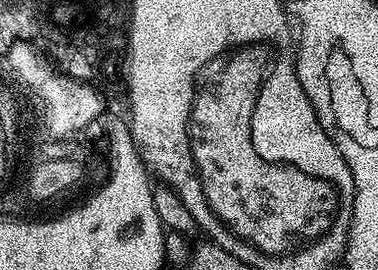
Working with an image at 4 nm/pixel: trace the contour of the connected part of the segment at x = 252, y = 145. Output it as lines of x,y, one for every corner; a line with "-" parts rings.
289,55
283,65
275,69
273,77
263,77
257,85
255,93
247,101
245,107
245,137
251,155
269,169
303,169
327,179
333,179
341,185
343,193
343,233
345,227
351,227
349,219
349,199
355,199
353,171
349,171
349,163
337,151
333,139
321,127
317,115
313,111
311,101
303,90
303,84
295,66
297,55

